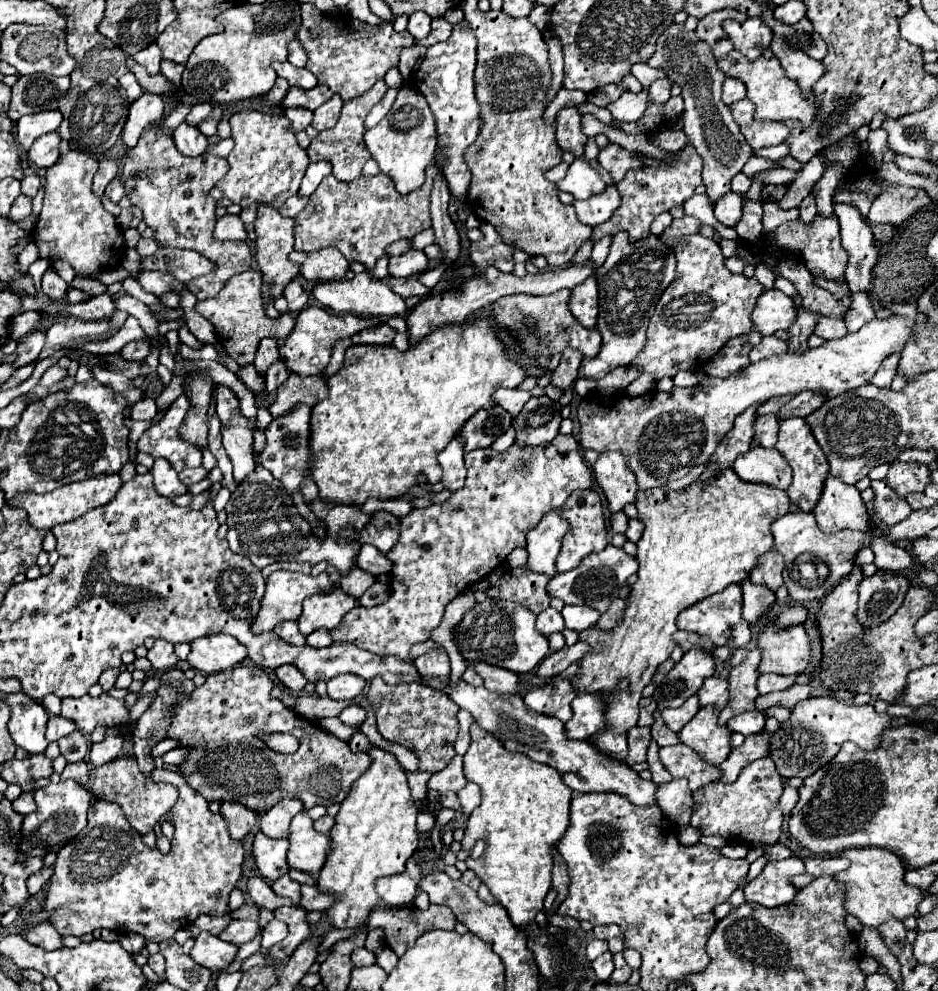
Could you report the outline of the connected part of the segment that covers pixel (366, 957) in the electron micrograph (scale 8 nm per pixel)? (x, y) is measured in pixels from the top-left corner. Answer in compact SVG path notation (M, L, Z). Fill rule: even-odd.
M357 948L357 950L353 950L351 960L355 966L371 966L371 964L375 964L375 954L369 952L367 948Z

